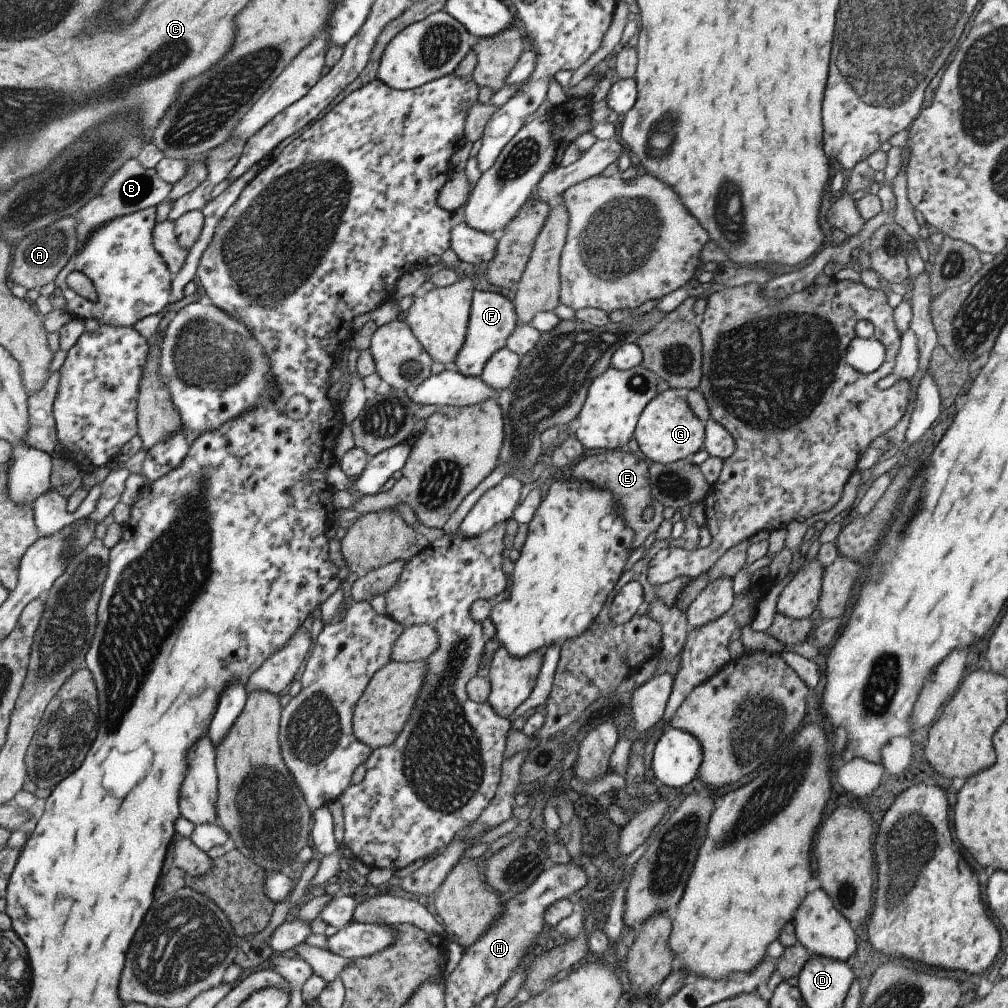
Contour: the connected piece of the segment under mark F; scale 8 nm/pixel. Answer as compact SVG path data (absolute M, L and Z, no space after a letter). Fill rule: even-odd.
M473 291L464 343L458 350L451 368L463 376L479 377L488 357L505 347L506 338L513 332L515 325L514 304L505 296L489 291Z

